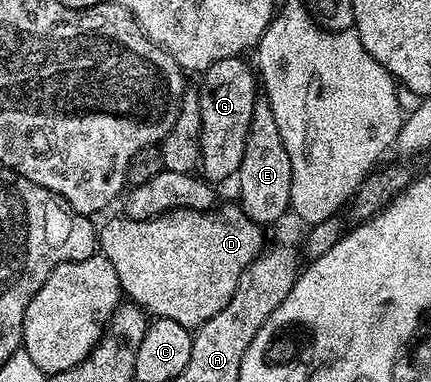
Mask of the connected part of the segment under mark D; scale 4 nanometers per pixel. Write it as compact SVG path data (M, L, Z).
M219 205L208 210L172 210L139 222L119 216L100 226L97 231L100 253L112 260L112 268L116 268L123 295L134 305L141 306L147 315L176 320L176 324L191 332L212 320L212 316L216 316L216 312L220 312L220 308L232 300L232 292L236 292L236 284L244 268L258 259L264 249L263 227L253 222L243 212L241 205L233 205Z

